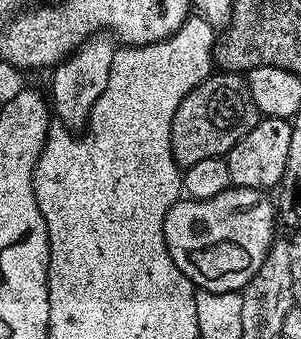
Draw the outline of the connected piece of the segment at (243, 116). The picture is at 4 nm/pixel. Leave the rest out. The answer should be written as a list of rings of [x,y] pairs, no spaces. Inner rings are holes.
[[[221,71],[203,80],[181,101],[170,127],[170,145],[175,162],[187,168],[202,159],[225,157],[261,119],[242,74]]]

